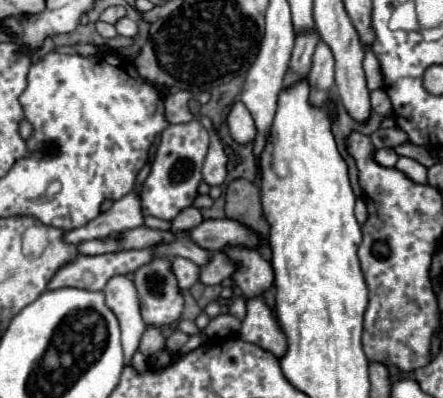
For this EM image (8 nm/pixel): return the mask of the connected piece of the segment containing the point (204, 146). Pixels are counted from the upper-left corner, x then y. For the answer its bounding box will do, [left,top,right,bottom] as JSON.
[140,119,210,219]

